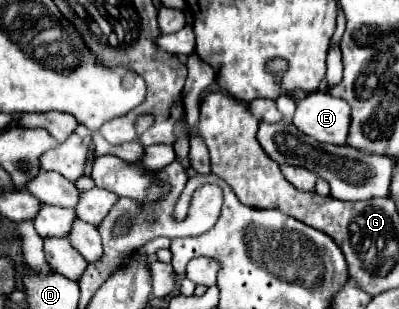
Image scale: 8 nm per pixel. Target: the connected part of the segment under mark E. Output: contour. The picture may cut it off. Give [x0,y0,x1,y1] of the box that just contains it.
[295,92,349,144]

